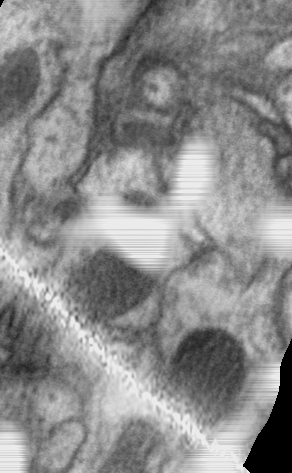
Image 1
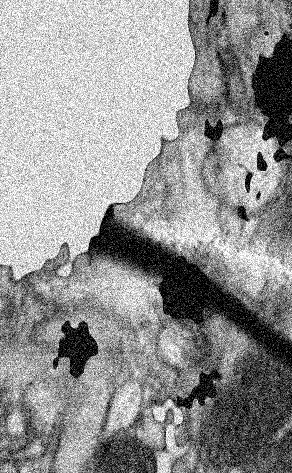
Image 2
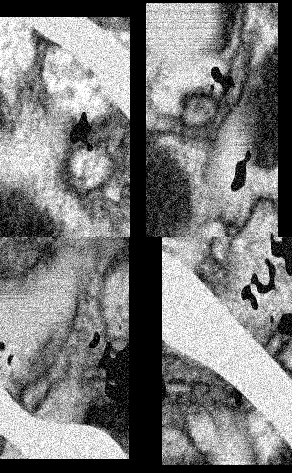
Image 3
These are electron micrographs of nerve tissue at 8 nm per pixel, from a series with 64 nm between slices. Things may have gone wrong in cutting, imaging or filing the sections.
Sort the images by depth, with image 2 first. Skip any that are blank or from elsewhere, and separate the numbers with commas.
2, 3, 1

